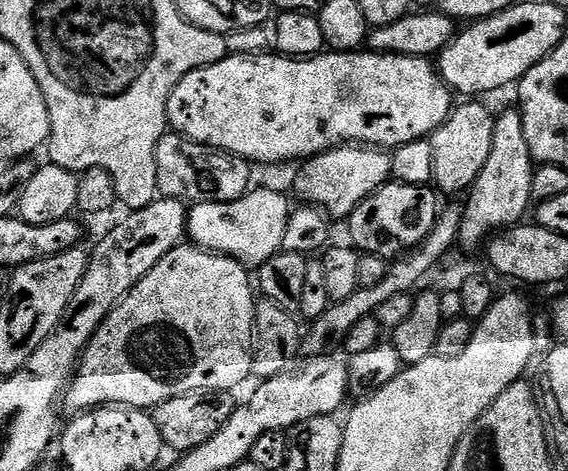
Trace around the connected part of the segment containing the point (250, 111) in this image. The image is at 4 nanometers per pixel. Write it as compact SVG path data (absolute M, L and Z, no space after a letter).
M276 52L262 54L233 54L223 58L218 64L210 64L206 68L198 68L190 72L174 88L168 101L168 124L175 133L237 154L253 164L259 162L296 162L325 154L327 150L335 150L345 144L363 144L369 148L383 148L391 152L402 144L410 144L419 138L428 138L438 127L451 116L454 109L453 91L440 76L440 71L429 59L398 56L397 54L377 54L375 52L321 52L314 58L285 58Z

